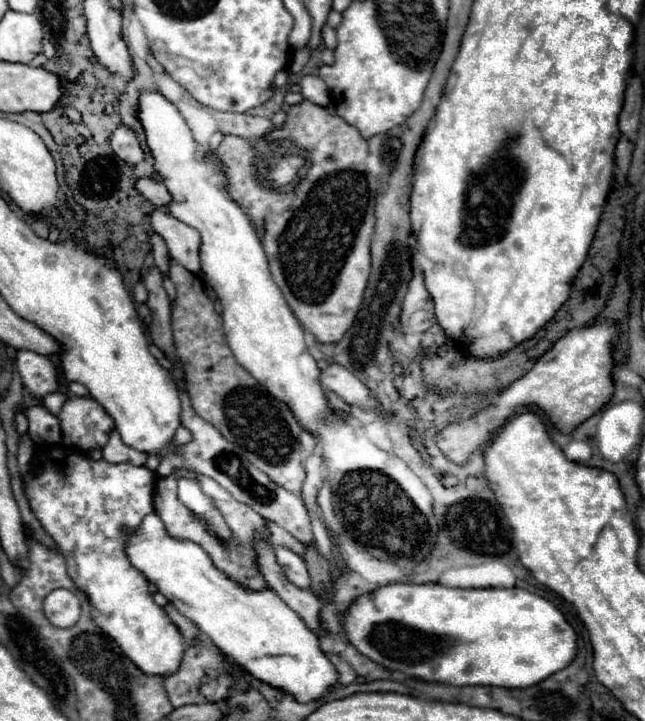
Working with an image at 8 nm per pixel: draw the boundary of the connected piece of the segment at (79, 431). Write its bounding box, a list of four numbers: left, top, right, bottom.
[59,398,115,452]

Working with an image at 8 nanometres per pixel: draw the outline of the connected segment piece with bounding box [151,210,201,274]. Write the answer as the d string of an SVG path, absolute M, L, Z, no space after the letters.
M157 210L151 214L151 226L167 242L171 256L179 260L183 268L195 274L201 270L201 260L199 260L201 236L195 228L179 222L171 214L163 214Z

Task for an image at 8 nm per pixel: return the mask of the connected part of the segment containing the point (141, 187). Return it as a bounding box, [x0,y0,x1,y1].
[135,178,171,206]

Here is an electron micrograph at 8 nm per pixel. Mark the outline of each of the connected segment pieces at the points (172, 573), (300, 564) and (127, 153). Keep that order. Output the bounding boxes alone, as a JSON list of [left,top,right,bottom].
[[125,512,339,702],[275,546,311,590],[111,124,145,164]]

